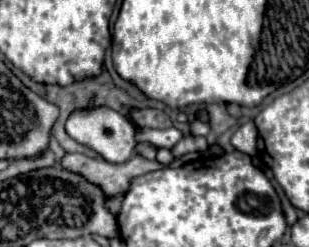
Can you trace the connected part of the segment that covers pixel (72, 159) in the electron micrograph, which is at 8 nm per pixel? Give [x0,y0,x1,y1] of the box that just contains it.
[61,154,163,198]

